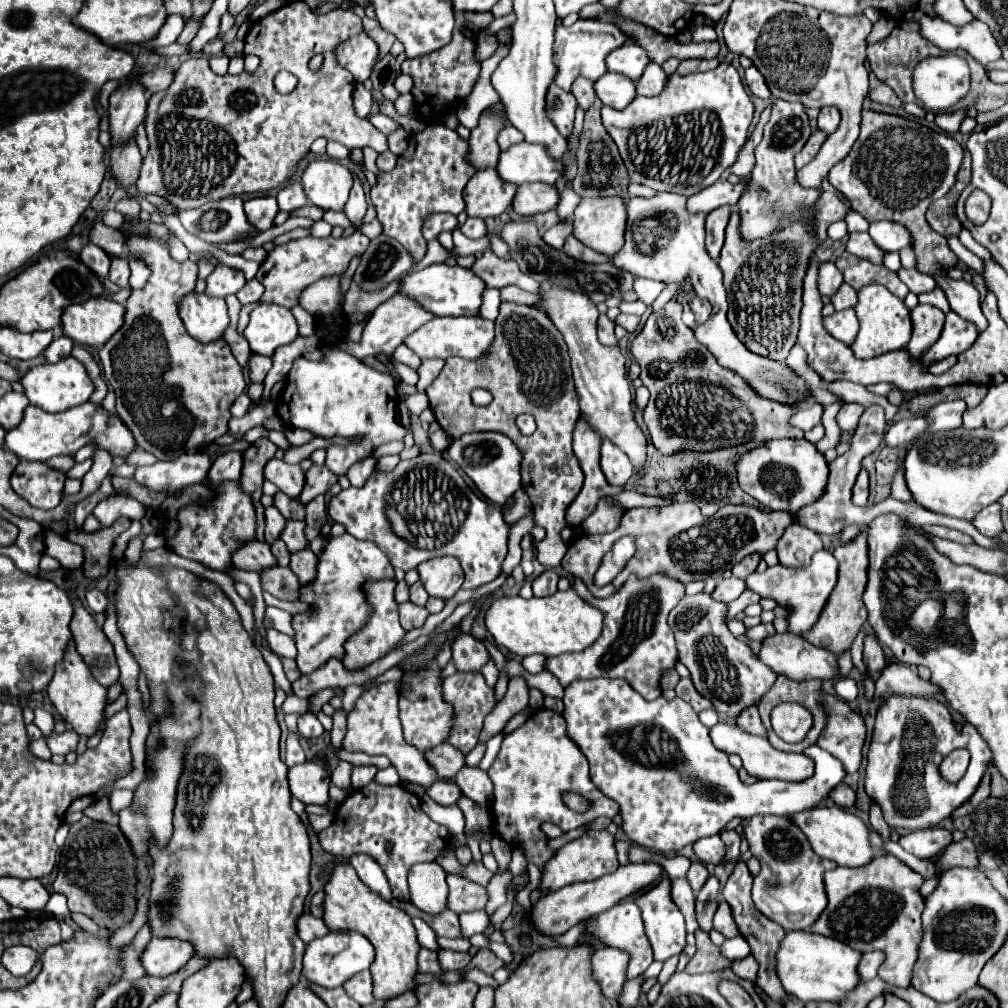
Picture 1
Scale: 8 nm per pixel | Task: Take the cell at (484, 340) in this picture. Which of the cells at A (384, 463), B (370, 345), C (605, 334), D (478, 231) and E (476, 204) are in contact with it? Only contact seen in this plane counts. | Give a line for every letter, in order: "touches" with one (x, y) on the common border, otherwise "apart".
A: apart
B: touches (419, 327)
C: apart
D: apart
E: apart

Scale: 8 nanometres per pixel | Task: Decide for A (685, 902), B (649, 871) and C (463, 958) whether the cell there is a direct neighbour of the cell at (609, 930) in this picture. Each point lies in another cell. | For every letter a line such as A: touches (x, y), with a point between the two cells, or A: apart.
A: apart
B: touches (607, 909)
C: apart

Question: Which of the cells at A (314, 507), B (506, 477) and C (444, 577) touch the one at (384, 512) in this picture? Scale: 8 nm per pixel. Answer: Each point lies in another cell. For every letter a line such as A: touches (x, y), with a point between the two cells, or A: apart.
A: touches (327, 508)
B: touches (453, 463)
C: touches (447, 555)

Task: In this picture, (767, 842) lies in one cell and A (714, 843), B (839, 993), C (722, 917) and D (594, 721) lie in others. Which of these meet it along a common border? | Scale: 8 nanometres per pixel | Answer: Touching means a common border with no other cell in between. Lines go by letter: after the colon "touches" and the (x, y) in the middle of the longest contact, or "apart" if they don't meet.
A: apart
B: touches (797, 930)
C: apart
D: touches (766, 814)

